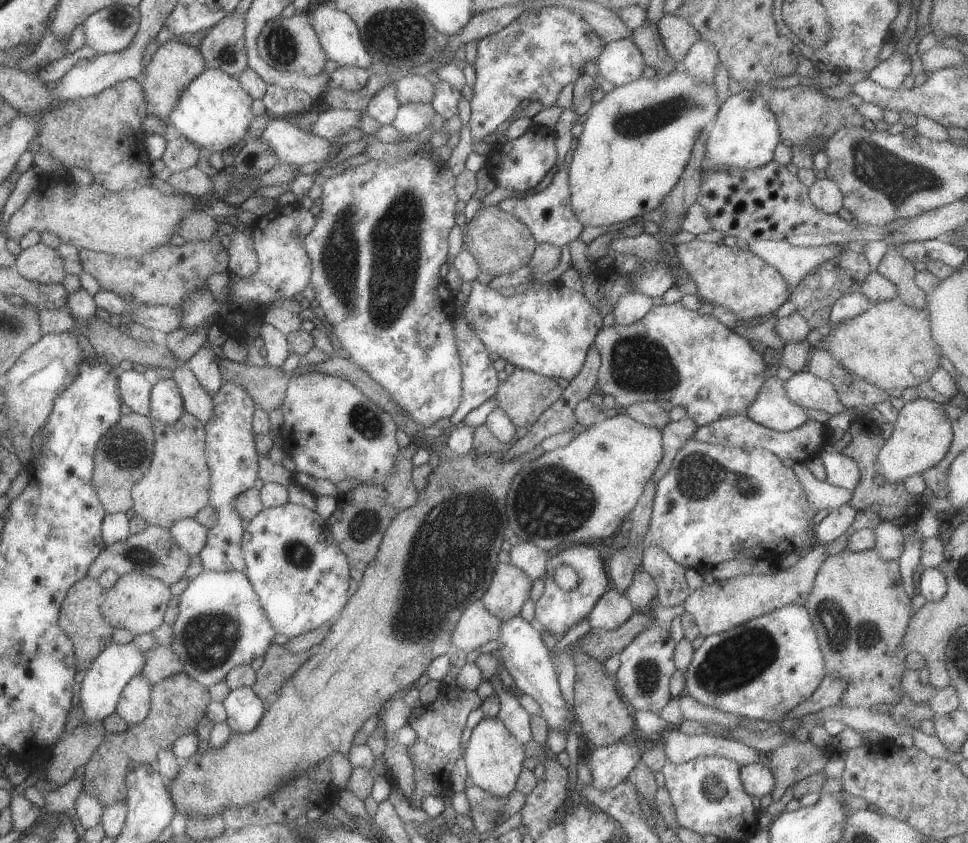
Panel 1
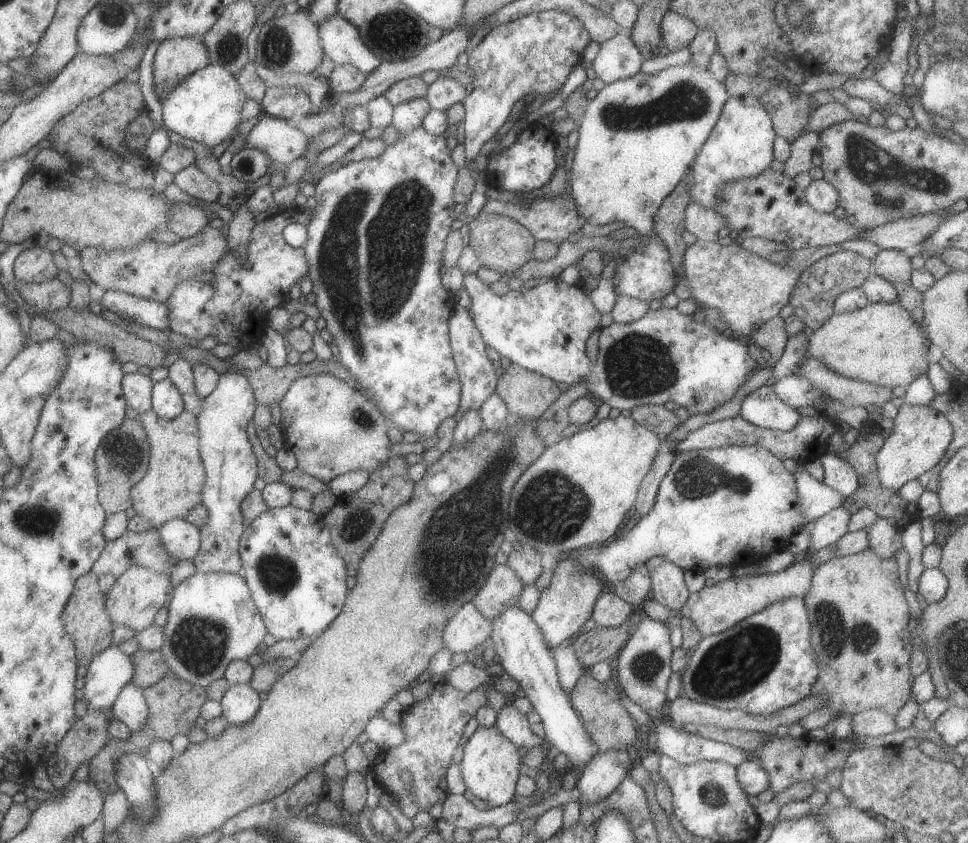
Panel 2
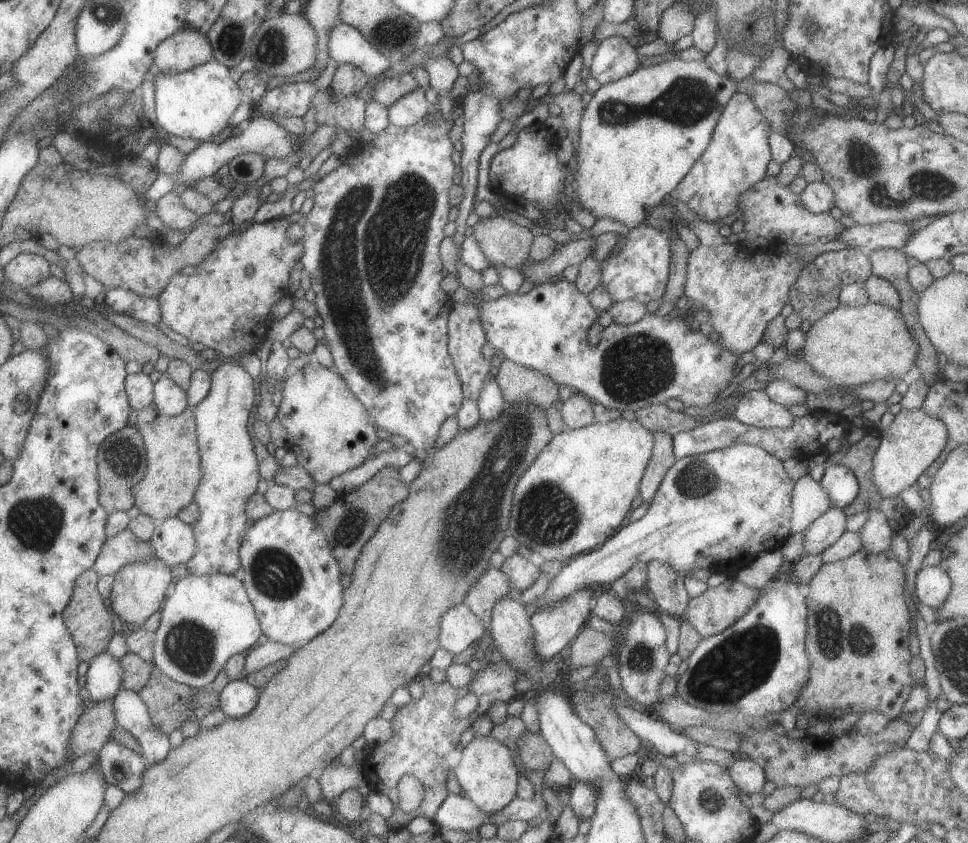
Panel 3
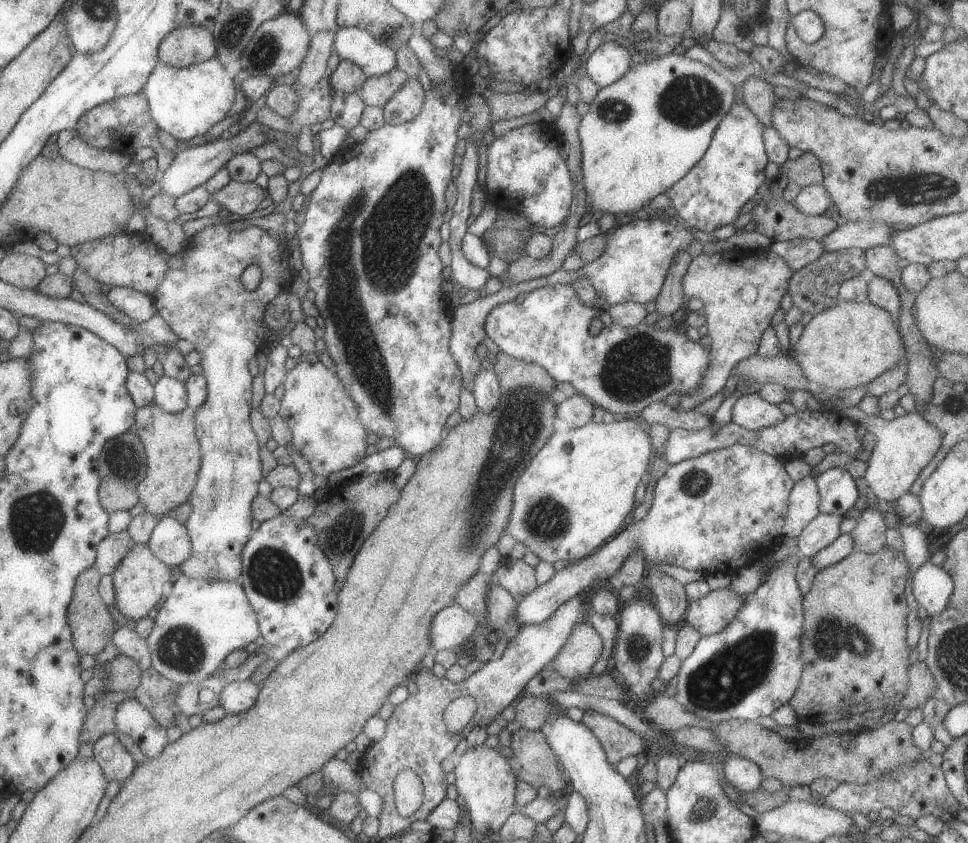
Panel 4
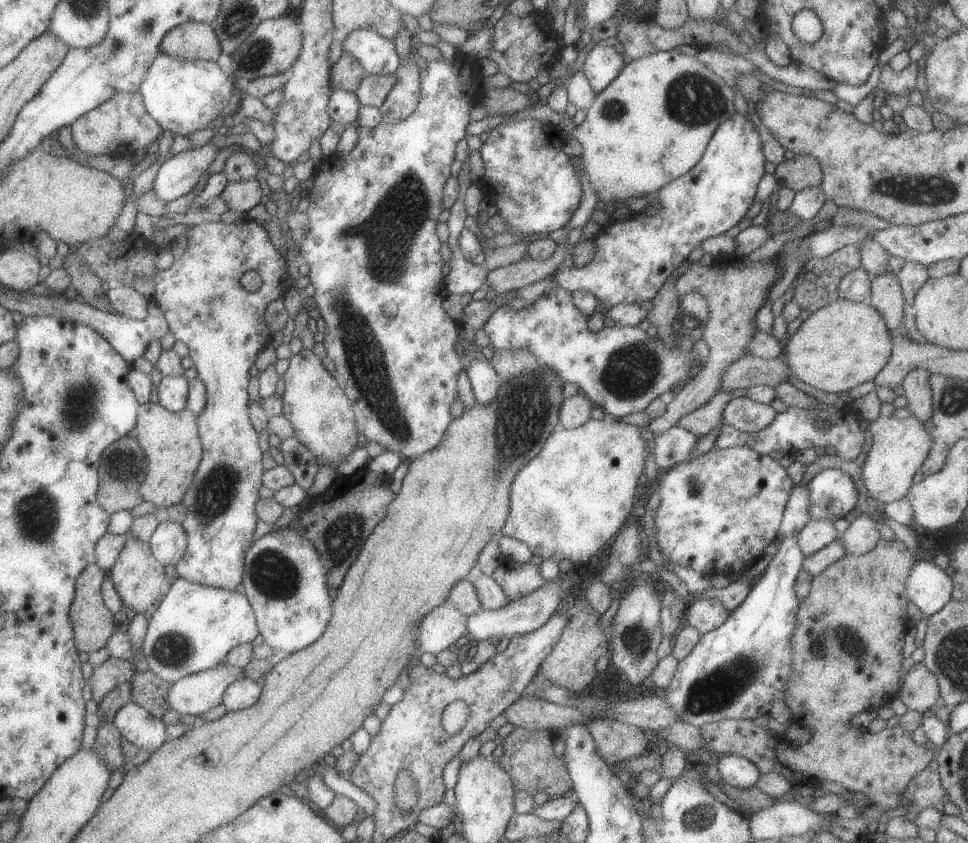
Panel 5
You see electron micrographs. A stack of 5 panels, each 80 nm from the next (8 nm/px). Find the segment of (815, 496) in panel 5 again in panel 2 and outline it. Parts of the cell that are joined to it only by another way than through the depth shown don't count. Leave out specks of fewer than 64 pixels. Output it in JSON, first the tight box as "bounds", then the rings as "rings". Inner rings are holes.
{"bounds":[819,450,858,498],"rings":[[[827,450],[819,456],[824,469],[822,481],[842,494],[844,498],[853,494],[858,487],[858,474],[845,459],[841,458],[839,452]]]}

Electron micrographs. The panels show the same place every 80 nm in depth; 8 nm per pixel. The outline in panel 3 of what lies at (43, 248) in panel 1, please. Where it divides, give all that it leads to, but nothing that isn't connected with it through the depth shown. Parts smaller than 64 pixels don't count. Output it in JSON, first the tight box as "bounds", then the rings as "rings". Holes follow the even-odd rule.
{"bounds":[3,253,51,289],"rings":[[[19,253],[3,269],[4,276],[15,287],[24,289],[49,277],[51,261],[33,253]]]}

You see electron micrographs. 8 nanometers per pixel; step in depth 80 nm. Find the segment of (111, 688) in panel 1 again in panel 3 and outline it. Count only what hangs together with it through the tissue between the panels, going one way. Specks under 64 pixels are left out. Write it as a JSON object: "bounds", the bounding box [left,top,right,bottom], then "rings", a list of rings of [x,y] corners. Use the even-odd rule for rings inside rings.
{"bounds":[84,650,123,703],"rings":[[[106,650],[94,656],[84,674],[88,698],[95,703],[112,700],[122,687],[123,673],[119,659]]]}

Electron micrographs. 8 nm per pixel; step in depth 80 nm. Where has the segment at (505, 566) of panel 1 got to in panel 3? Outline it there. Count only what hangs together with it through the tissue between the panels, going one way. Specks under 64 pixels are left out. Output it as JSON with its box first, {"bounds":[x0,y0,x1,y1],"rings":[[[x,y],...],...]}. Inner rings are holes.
{"bounds":[462,567,516,626],"rings":[[[489,567],[468,590],[462,602],[485,626],[489,626],[493,605],[507,596],[516,597],[507,575],[500,568]]]}

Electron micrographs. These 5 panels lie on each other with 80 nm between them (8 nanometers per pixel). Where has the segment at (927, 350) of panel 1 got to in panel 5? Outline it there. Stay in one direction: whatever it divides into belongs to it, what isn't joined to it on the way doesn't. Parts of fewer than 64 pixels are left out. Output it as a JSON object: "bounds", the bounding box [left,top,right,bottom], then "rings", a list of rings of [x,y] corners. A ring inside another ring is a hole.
{"bounds":[781,298,892,394],"rings":[[[838,298],[831,304],[819,308],[801,322],[801,326],[799,326],[799,330],[795,330],[795,334],[785,336],[782,342],[783,355],[781,357],[790,369],[789,374],[801,383],[823,392],[835,394],[848,392],[865,381],[873,380],[875,374],[887,364],[892,344],[889,335],[883,318],[868,302],[855,303]]]}

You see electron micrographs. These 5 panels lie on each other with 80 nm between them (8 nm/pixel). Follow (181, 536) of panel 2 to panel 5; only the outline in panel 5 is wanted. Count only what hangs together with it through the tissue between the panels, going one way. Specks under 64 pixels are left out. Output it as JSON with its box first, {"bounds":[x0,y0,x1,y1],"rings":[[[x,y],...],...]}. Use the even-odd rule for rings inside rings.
{"bounds":[148,521,187,566],"rings":[[[163,521],[153,529],[148,543],[155,560],[163,566],[174,566],[185,554],[187,537],[180,523]]]}

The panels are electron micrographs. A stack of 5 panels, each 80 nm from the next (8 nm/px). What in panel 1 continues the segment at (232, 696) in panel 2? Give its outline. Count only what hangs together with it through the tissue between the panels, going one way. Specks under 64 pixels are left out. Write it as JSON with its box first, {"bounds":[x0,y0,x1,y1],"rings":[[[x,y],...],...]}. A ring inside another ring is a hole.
{"bounds":[222,688,266,733],"rings":[[[251,688],[229,691],[222,706],[226,712],[226,723],[233,733],[255,730],[266,711],[264,702],[255,696]]]}

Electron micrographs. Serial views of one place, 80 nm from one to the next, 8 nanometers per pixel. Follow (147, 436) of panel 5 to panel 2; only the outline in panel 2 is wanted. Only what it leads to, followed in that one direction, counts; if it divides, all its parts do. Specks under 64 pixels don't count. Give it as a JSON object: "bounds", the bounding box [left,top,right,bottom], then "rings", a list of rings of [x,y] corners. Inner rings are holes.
{"bounds":[130,409,205,528],"rings":[[[151,409],[137,417],[146,432],[150,455],[145,476],[130,488],[130,497],[133,510],[157,528],[168,520],[183,519],[193,506],[201,503],[205,471],[199,452],[198,420],[185,409],[171,420],[157,416]]]}

